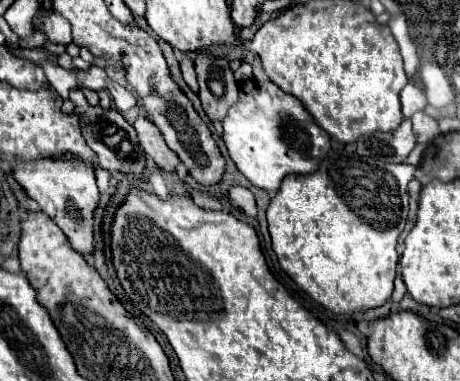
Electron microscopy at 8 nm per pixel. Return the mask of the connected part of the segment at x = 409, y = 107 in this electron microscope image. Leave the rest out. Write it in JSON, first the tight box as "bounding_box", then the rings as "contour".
{"bounding_box":[400,84,426,118],"contour":[[[406,84],[400,92],[400,100],[402,100],[402,114],[406,118],[410,118],[414,112],[420,112],[426,108],[426,94],[422,88],[414,86],[414,84]]]}

